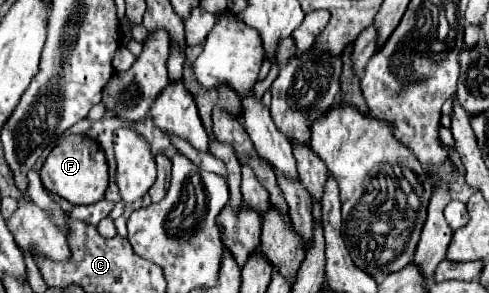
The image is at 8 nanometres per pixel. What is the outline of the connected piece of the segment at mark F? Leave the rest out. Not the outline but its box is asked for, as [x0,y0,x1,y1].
[41,134,109,204]

